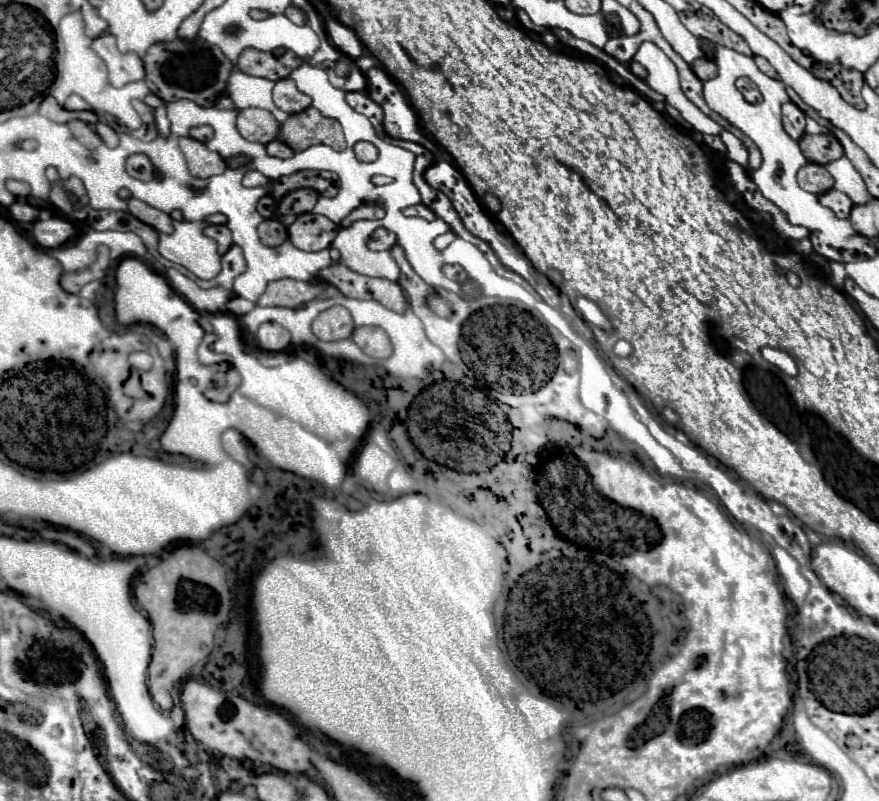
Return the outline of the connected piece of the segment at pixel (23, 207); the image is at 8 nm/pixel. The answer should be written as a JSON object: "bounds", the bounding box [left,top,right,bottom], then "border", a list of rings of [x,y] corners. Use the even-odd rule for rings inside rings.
{"bounds":[8,202,38,222],"border":[[[14,202],[12,206],[8,206],[8,212],[16,222],[34,222],[38,216],[38,210],[26,202]]]}

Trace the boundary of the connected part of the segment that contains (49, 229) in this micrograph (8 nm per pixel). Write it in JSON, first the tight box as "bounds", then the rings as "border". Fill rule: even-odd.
{"bounds":[32,218,76,248],"border":[[[64,218],[36,220],[32,226],[32,236],[42,248],[58,248],[76,234],[76,228]]]}

